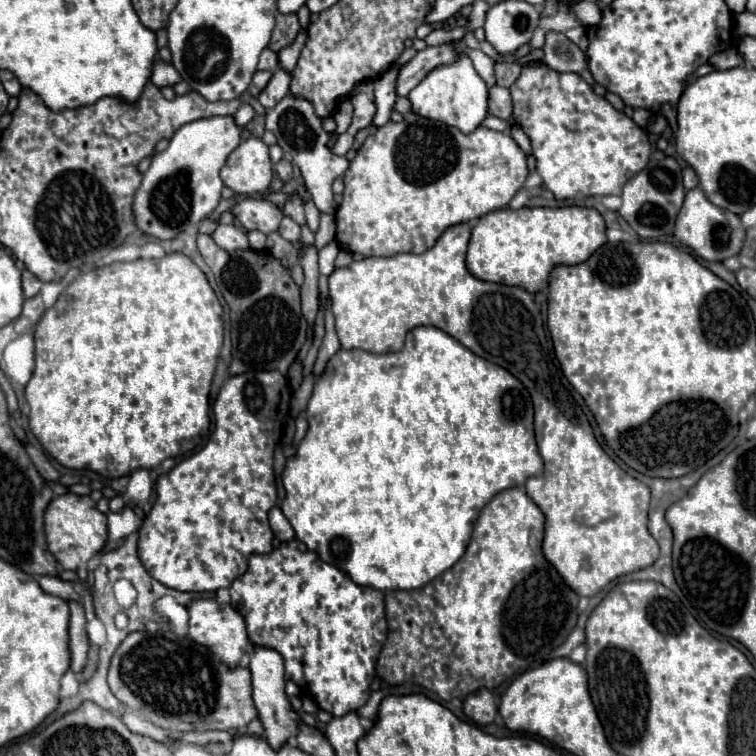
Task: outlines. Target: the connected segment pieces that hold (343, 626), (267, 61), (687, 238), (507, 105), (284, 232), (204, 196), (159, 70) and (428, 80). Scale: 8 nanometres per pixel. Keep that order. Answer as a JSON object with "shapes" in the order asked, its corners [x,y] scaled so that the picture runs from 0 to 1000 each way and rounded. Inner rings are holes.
{"shapes":[[[[392,712],[373,717],[362,730],[352,735],[333,735],[328,754],[304,775],[307,802],[323,817],[328,844],[336,854],[354,854],[376,868],[378,899],[392,902],[399,913],[407,913],[418,931],[442,944],[474,939],[489,921],[489,899],[495,894],[495,876],[511,847],[508,817],[508,786],[497,778],[474,775],[460,759],[444,749],[429,746],[415,730],[405,728]]],[[[352,63],[347,71],[344,71],[344,82],[341,82],[341,93],[365,93],[368,87],[368,71],[357,63]]],[[[918,249],[918,251],[907,254],[905,272],[894,291],[892,312],[905,325],[915,328],[926,341],[931,341],[937,347],[958,347],[960,341],[974,339],[979,333],[987,307],[984,307],[981,294],[974,283],[960,280],[958,275],[950,275],[947,270],[939,270],[939,265],[934,265],[934,257],[926,249]]],[[[664,114],[648,116],[648,151],[664,159],[677,159],[677,130],[675,122]]],[[[376,286],[373,294],[370,294],[370,302],[368,302],[370,312],[381,320],[394,320],[397,315],[397,299],[384,288],[384,286]]],[[[283,153],[243,164],[217,201],[201,209],[185,249],[177,257],[177,294],[188,310],[209,317],[230,315],[246,299],[259,299],[291,267],[296,241],[288,228],[302,204],[317,190],[317,169],[307,153]]],[[[206,79],[198,106],[201,106],[209,116],[214,116],[214,114],[230,114],[230,111],[235,111],[241,103],[235,101],[235,93],[233,93],[228,85],[220,85],[220,82],[214,82],[214,79]]],[[[611,74],[601,85],[574,90],[542,124],[545,148],[569,159],[582,159],[611,175],[627,175],[646,153],[646,114],[632,101],[619,74]]]]}

